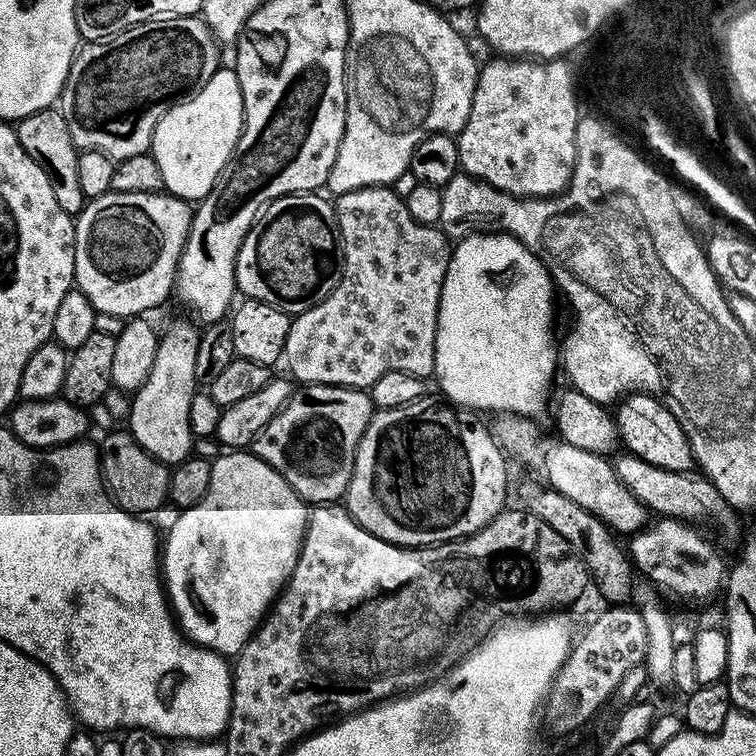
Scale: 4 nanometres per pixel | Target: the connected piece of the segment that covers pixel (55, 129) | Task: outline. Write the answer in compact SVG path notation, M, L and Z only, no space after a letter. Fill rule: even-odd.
M59 107L43 108L26 118L22 118L15 125L18 142L42 170L46 170L46 178L50 178L50 186L54 186L54 198L62 210L79 214L86 203L82 186L79 184L79 160L81 153L76 147L74 138L70 138L70 126L66 126L66 118Z

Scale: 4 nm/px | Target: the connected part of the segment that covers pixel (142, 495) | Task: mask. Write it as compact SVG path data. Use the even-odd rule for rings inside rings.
M121 430L121 432L112 432L110 433L104 440L104 442L100 444L100 449L101 449L101 463L100 463L100 468L102 471L102 476L105 482L105 485L115 494L115 492L118 494L118 497L116 497L116 502L119 504L119 506L125 510L131 513L132 515L135 516L146 516L149 515L148 512L152 512L156 509L158 509L164 502L167 501L167 498L169 497L170 494L170 487L171 487L171 473L169 470L169 467L167 465L164 465L160 461L157 461L153 459L147 452L144 452L139 446L136 444L136 440L133 439L132 435L130 432L126 430Z

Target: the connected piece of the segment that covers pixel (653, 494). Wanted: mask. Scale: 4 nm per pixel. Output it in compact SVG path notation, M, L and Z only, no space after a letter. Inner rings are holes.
M623 455L618 460L615 459L615 474L651 513L656 512L655 515L685 522L697 522L703 516L713 516L722 527L731 526L733 513L707 476L696 470L670 472L654 467L634 455Z

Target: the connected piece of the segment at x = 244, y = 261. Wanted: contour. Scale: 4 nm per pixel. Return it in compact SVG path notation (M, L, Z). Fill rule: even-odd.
M301 192L278 198L261 212L236 255L236 287L241 297L261 300L278 310L295 314L318 306L336 289L341 267L342 245L333 201L323 200L316 192Z

